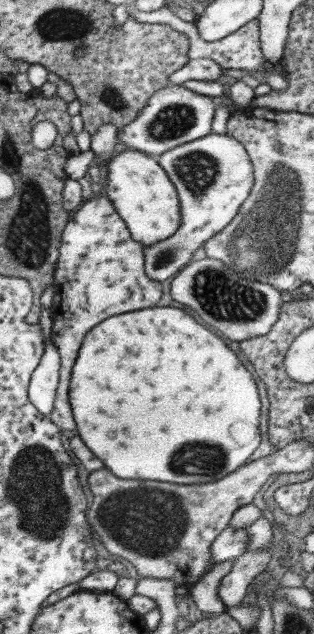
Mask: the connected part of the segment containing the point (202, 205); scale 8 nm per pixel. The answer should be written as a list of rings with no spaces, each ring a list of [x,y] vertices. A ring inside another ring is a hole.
[[[215,131],[211,134],[180,145],[156,158],[179,190],[184,217],[174,236],[152,244],[151,247],[145,246],[146,270],[148,277],[153,280],[166,281],[180,273],[206,241],[210,241],[232,223],[254,189],[254,165],[247,148],[230,135]]]

